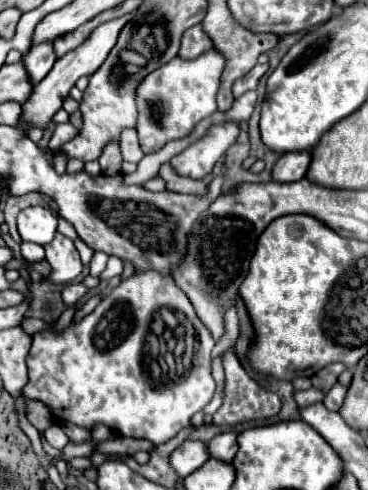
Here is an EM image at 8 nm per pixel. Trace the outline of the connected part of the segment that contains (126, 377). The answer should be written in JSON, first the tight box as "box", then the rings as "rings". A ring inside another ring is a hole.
{"box":[23,270,215,444],"rings":[[[157,270],[139,272],[121,280],[121,284],[115,286],[81,322],[71,324],[61,334],[39,332],[33,336],[33,346],[27,358],[29,384],[23,390],[23,396],[45,402],[57,422],[69,420],[85,428],[105,424],[121,436],[127,432],[131,438],[147,438],[153,444],[163,444],[181,428],[189,426],[189,418],[203,410],[213,398],[213,346],[215,342],[211,334],[203,328],[189,298],[175,280]],[[175,310],[187,316],[187,322],[195,330],[193,354],[199,344],[199,364],[193,364],[183,376],[169,370],[169,350],[163,346],[167,342],[161,342],[161,336],[165,336],[165,330],[169,328],[165,314],[175,314]]]}

